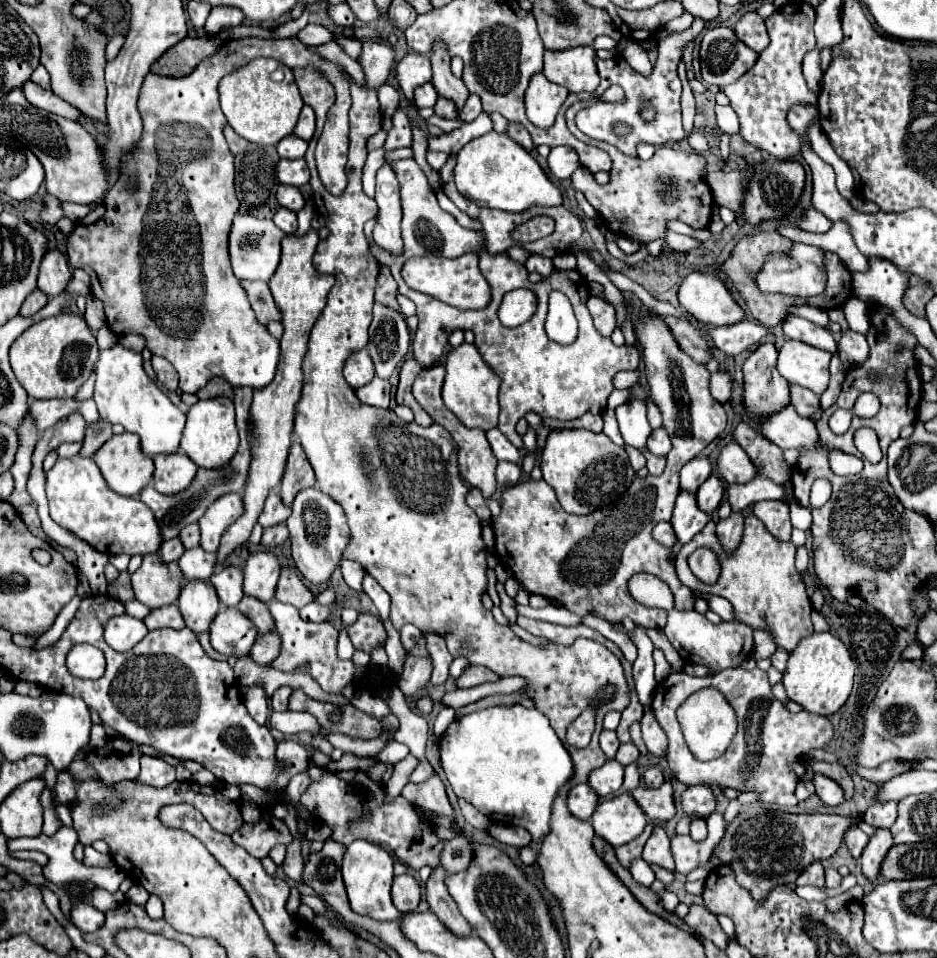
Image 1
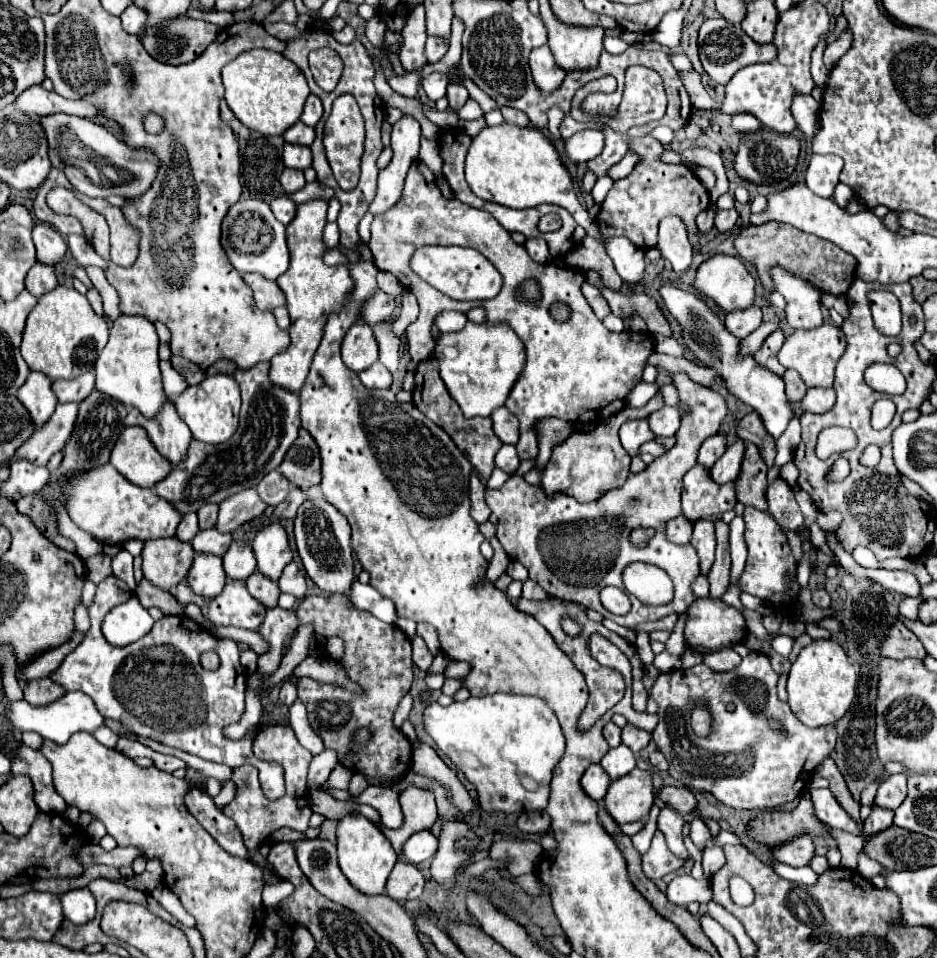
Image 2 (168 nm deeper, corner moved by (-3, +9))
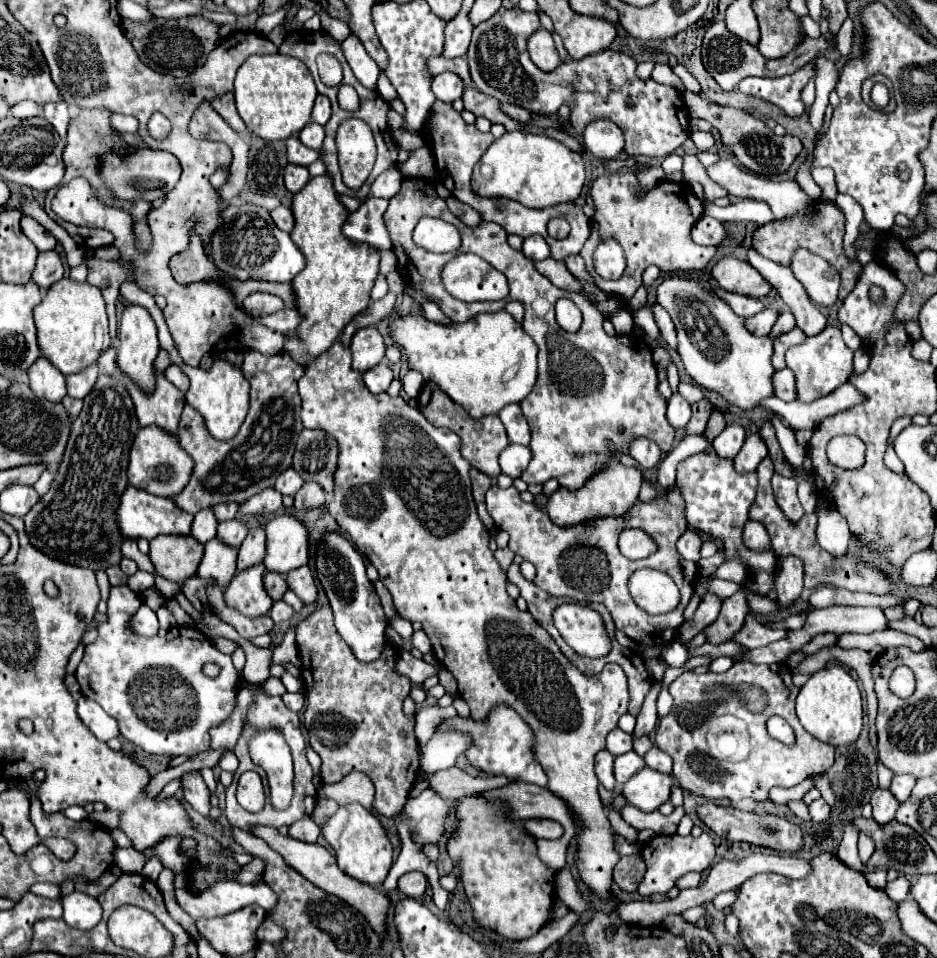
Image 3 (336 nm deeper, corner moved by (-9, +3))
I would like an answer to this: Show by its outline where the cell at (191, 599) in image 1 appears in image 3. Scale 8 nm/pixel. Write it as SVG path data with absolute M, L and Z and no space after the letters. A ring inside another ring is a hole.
M218 538L208 540L204 544L204 558L198 568L198 576L220 586L228 586L228 582L236 574L236 556L238 548L232 548Z

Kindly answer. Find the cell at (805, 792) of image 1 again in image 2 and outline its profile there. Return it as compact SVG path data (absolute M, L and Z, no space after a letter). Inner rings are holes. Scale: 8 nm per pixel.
M812 788L810 798L814 802L818 818L824 824L828 824L830 828L838 828L854 836L860 836L860 824L850 814L846 814L846 810L836 802L834 794L828 788Z

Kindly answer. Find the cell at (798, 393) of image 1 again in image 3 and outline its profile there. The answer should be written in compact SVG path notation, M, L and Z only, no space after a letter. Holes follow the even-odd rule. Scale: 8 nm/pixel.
M788 368L772 374L772 386L774 386L774 396L778 396L780 400L784 402L796 400L796 380Z

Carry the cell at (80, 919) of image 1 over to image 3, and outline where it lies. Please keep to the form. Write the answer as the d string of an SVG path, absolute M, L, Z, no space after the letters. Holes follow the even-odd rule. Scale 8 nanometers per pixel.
M72 892L68 896L62 896L62 906L64 906L62 920L70 928L92 930L102 918L102 908L98 900L84 892Z

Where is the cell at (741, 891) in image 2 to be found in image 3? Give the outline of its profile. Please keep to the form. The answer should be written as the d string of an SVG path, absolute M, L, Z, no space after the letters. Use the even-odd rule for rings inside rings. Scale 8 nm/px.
M732 890L732 892L720 892L716 898L714 898L714 906L718 910L724 910L724 906L730 906L736 902L736 896L738 896L738 890Z

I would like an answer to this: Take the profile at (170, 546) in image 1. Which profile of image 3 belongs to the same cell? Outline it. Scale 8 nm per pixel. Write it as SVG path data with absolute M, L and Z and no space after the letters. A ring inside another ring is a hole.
M204 508L194 516L192 536L196 536L196 540L200 540L202 544L212 540L216 536L216 530L218 530L218 520L216 520L212 508Z

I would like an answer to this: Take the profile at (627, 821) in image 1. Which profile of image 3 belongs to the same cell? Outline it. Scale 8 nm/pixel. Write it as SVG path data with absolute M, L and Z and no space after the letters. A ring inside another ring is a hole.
M644 766L636 776L632 776L624 784L622 794L626 796L628 804L644 812L652 812L670 798L672 782L674 782L672 774L664 774Z

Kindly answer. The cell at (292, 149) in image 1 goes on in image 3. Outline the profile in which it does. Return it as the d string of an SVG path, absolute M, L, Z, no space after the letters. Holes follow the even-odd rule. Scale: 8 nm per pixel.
M308 122L302 132L300 132L300 140L308 146L308 148L314 148L314 150L320 150L322 148L322 142L324 142L324 128L316 122Z

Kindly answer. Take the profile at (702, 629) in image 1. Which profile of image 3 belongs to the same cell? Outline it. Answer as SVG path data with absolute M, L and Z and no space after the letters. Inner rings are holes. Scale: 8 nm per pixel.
M738 590L736 594L726 598L722 602L722 610L720 610L720 616L716 618L716 622L704 630L708 636L708 642L722 644L722 642L732 640L734 632L738 632L740 626L744 624L748 610L750 608L748 608L748 600L746 600L744 590Z

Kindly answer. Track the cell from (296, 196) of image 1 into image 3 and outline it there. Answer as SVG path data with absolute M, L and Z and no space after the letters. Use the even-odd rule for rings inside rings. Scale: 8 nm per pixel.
M288 164L288 166L284 168L284 184L286 184L286 188L288 188L292 194L300 192L300 190L306 186L308 180L310 180L310 174L308 174L308 168L306 168L306 166Z

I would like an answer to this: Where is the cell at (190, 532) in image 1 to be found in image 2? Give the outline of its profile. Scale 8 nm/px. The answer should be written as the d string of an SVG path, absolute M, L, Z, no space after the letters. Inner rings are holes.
M206 504L196 514L198 514L198 526L200 526L200 530L212 528L214 522L216 522L216 516L218 516L218 506L216 504Z

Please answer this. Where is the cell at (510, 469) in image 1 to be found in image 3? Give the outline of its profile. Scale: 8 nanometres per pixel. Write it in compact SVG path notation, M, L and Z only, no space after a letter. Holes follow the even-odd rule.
M508 444L502 452L500 452L500 466L502 472L508 474L510 478L518 478L524 468L530 464L532 460L532 452L528 446L520 446L520 444Z

